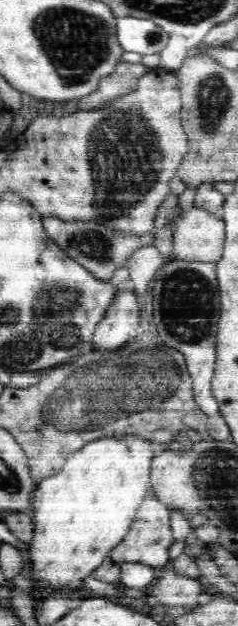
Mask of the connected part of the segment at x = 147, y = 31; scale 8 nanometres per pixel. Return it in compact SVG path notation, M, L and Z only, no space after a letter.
M135 16L116 20L119 44L126 52L137 52L147 59L164 51L169 42L167 34L158 23Z

